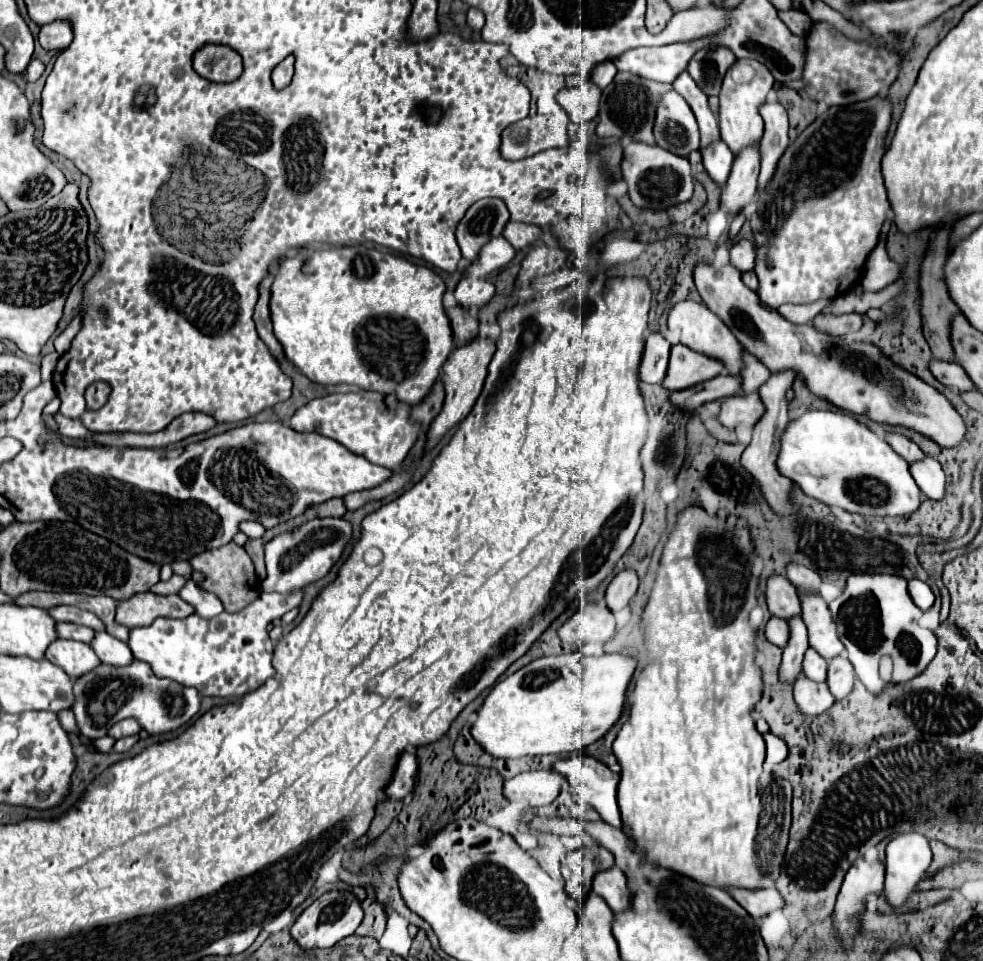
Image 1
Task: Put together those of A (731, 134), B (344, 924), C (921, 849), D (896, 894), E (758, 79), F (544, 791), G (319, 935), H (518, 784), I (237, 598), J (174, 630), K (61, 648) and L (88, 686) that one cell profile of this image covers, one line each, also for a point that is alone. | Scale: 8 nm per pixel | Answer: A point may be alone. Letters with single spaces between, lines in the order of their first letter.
A E
B G
C D
F H
I
J
K
L

